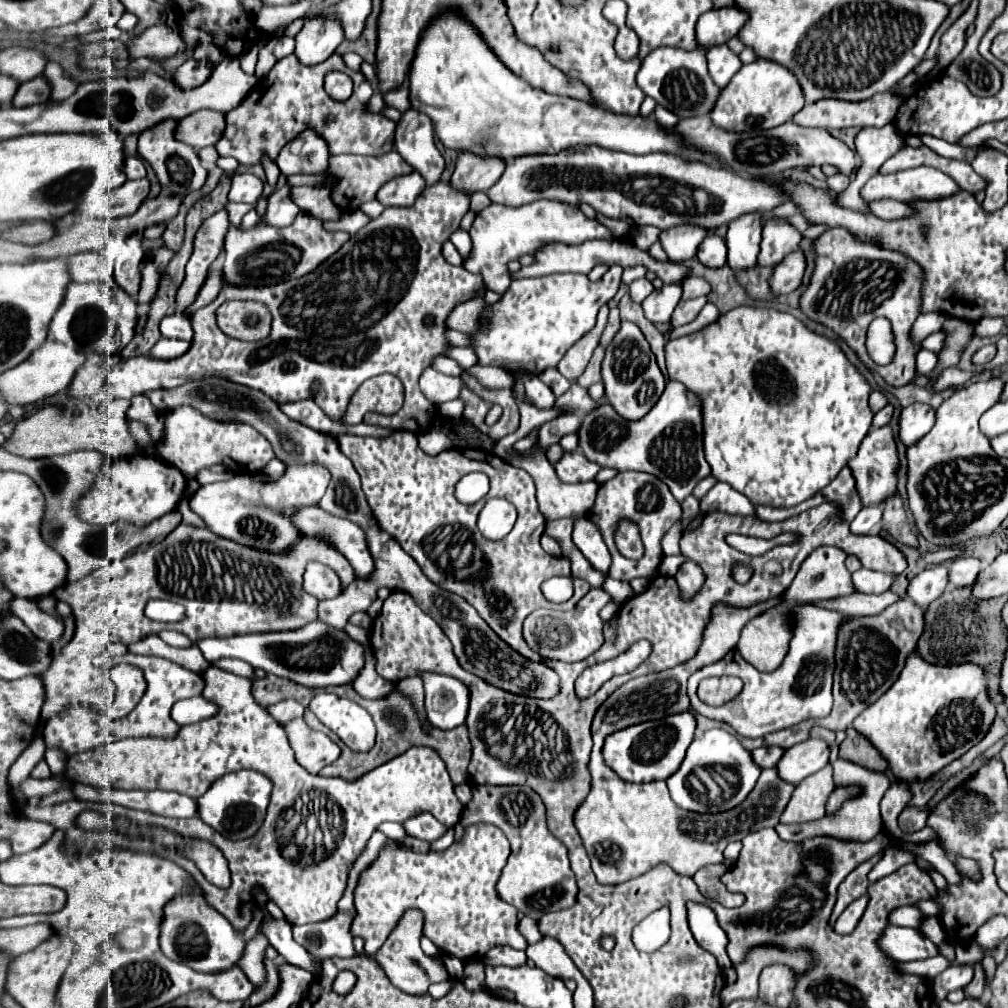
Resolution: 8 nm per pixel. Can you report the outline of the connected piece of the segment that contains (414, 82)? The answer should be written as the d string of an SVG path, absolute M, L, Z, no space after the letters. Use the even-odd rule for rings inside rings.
M456 13L440 15L430 29L424 31L418 51L414 57L414 65L410 69L409 100L414 109L426 113L434 123L434 133L442 141L444 147L454 151L472 151L474 155L498 155L500 159L508 161L510 157L528 155L528 153L558 153L566 147L576 145L600 145L610 147L614 151L626 153L654 153L654 151L674 151L674 155L686 155L688 159L702 159L714 161L710 155L694 155L692 151L682 151L678 143L674 143L674 135L660 127L652 119L618 115L606 111L602 107L592 107L590 103L582 103L570 97L550 95L538 89L532 89L528 83L522 83L498 57L492 55L490 47L482 41L478 31L462 21Z

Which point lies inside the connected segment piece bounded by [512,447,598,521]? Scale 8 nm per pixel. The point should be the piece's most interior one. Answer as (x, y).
(555, 499)

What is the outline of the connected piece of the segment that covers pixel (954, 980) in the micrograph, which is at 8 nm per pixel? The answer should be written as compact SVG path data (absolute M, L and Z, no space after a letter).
M952 965L944 973L940 973L936 979L932 979L932 991L936 999L946 999L950 991L964 989L966 983L970 983L974 975L974 969L970 965Z

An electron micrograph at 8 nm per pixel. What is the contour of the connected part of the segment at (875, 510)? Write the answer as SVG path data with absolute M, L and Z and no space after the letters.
M882 503L880 505L870 505L870 507L864 507L856 519L850 523L852 531L858 533L858 535L864 535L864 533L870 533L872 529L878 527L878 523L882 521Z

